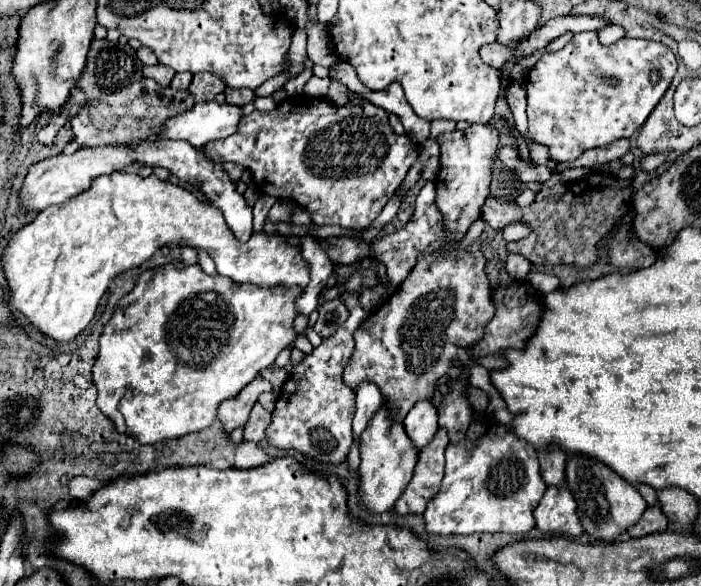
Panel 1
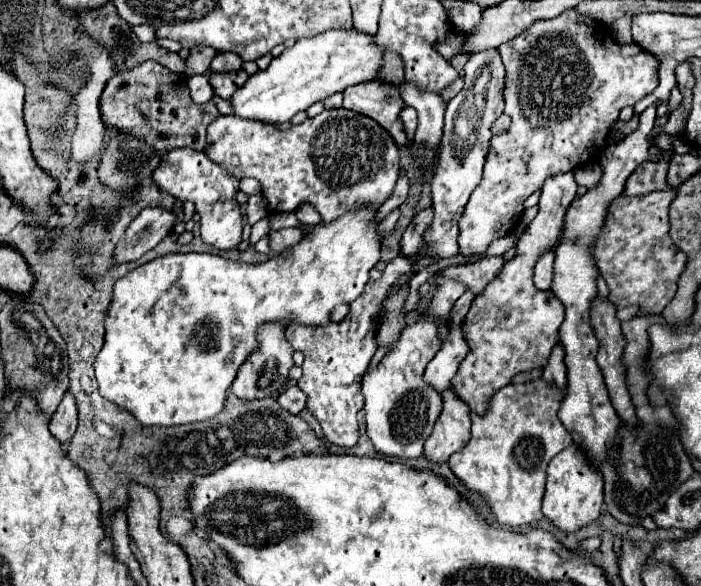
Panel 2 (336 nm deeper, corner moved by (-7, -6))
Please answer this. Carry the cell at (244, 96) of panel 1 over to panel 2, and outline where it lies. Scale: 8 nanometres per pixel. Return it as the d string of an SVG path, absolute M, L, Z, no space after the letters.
M240 68L240 70L236 70L236 72L210 76L210 84L212 84L214 92L216 92L220 98L228 100L228 98L246 82L246 78L248 78L248 74Z

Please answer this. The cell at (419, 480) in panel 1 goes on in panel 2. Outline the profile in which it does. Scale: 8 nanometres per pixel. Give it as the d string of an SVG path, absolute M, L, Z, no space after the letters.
M448 390L448 394L444 394L442 414L438 416L436 426L424 444L424 456L434 464L444 464L450 460L454 452L462 450L468 444L468 438L470 438L470 408Z

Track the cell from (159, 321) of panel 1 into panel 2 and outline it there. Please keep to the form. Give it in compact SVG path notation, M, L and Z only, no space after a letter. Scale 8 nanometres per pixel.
M352 210L352 214L344 214L344 216L336 218L336 222L330 222L328 226L318 224L286 256L278 254L278 256L274 256L274 258L270 258L268 262L262 262L262 264L232 262L232 260L226 260L218 254L166 254L166 256L154 258L154 260L134 268L132 272L128 272L124 278L120 278L114 284L114 296L112 296L112 302L110 302L110 308L108 308L108 314L106 314L104 346L102 346L102 350L100 350L100 354L96 356L96 362L94 362L96 380L98 380L98 386L100 386L102 398L106 398L106 400L114 402L116 406L128 410L144 426L192 424L192 422L204 422L204 420L218 416L224 410L224 402L228 398L228 388L232 386L232 382L238 374L238 368L258 348L258 330L260 330L262 324L276 322L284 328L292 326L292 324L312 326L312 328L328 326L332 322L332 312L338 304L350 304L362 294L362 290L368 282L368 272L370 272L370 268L374 268L374 264L380 258L380 236L378 236L378 228L374 224L374 216L376 214L372 214L372 210Z

